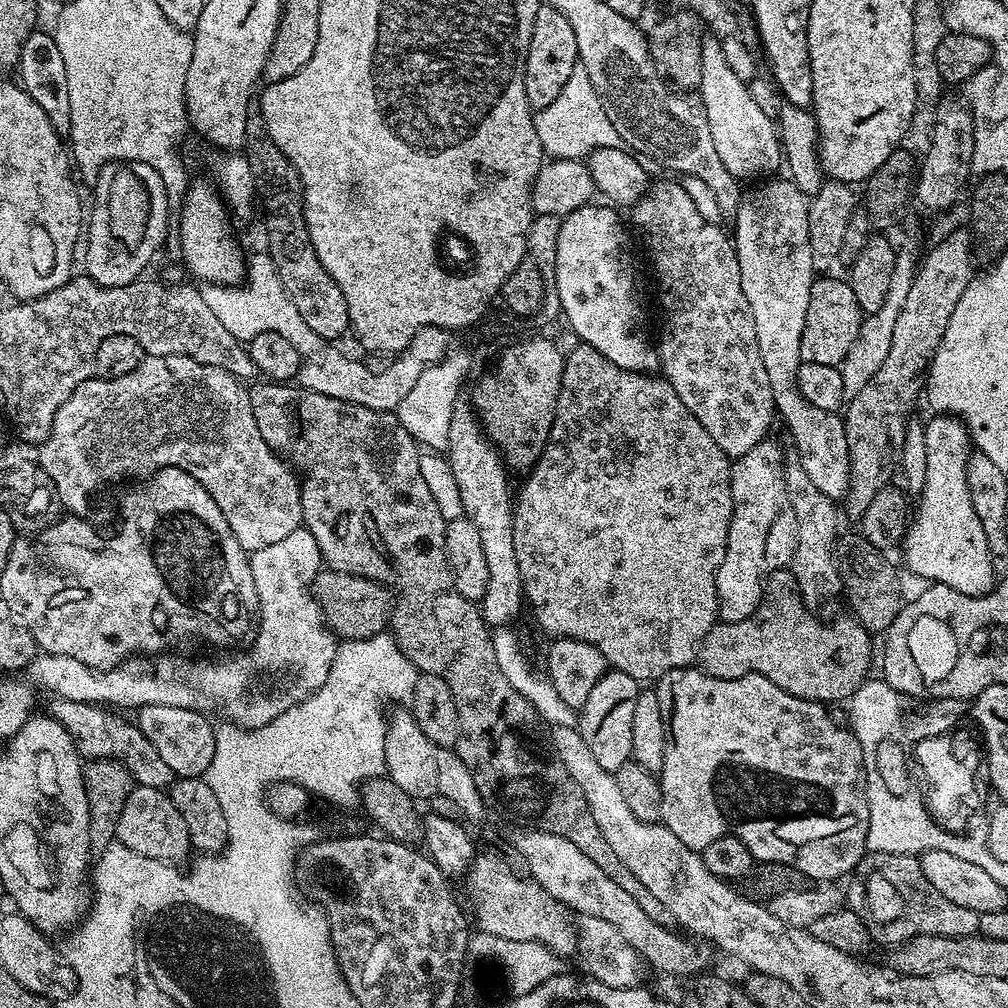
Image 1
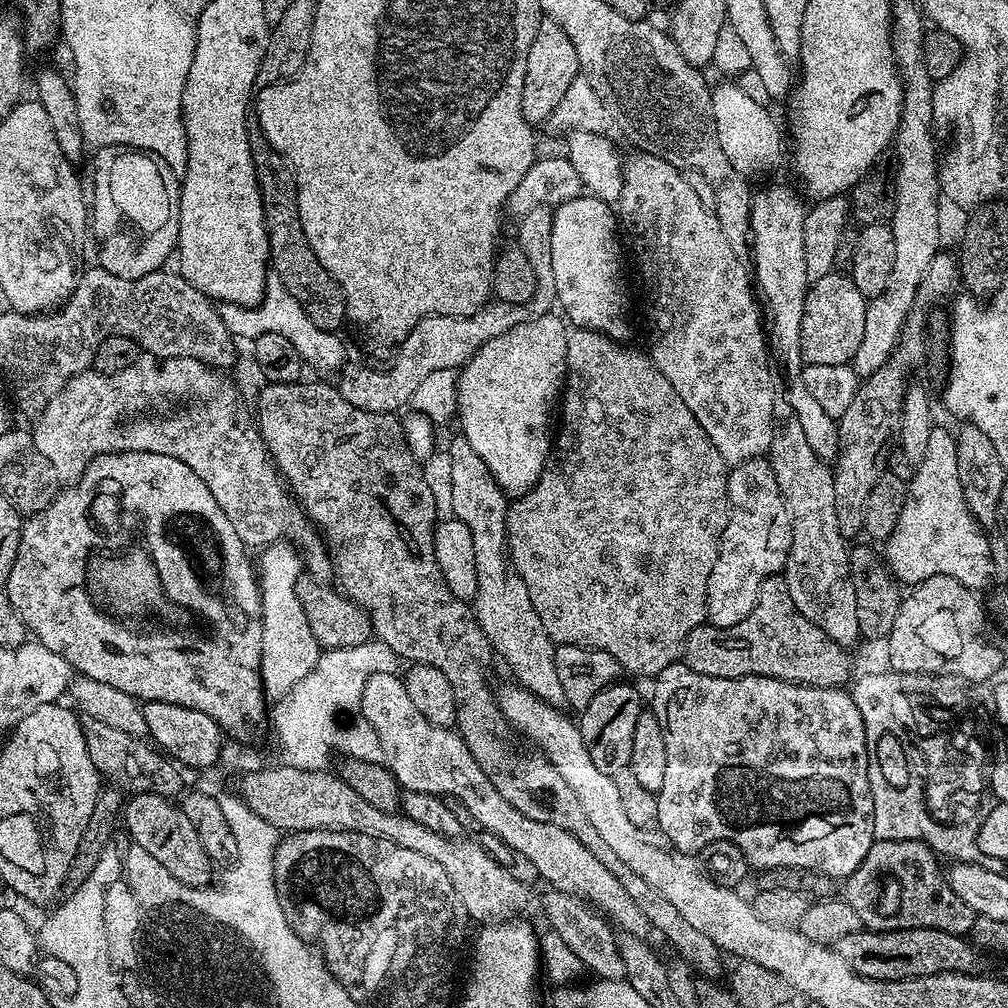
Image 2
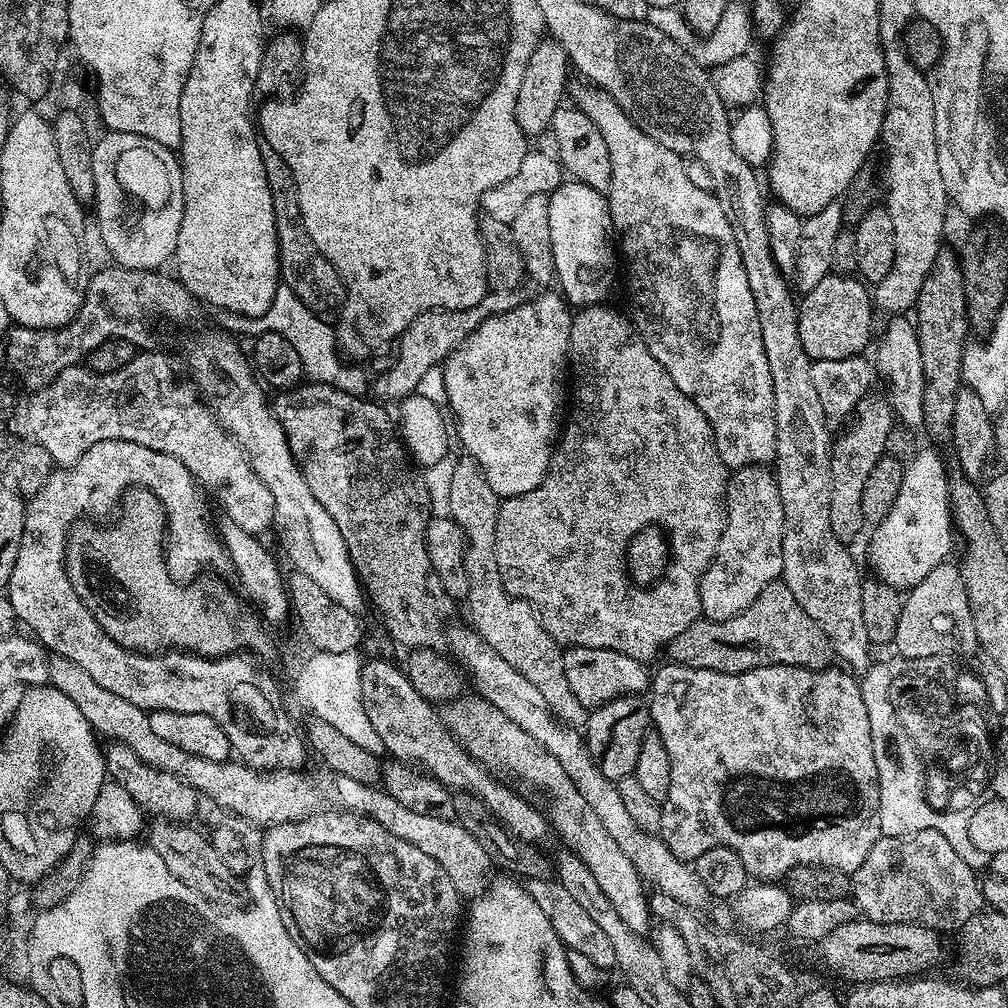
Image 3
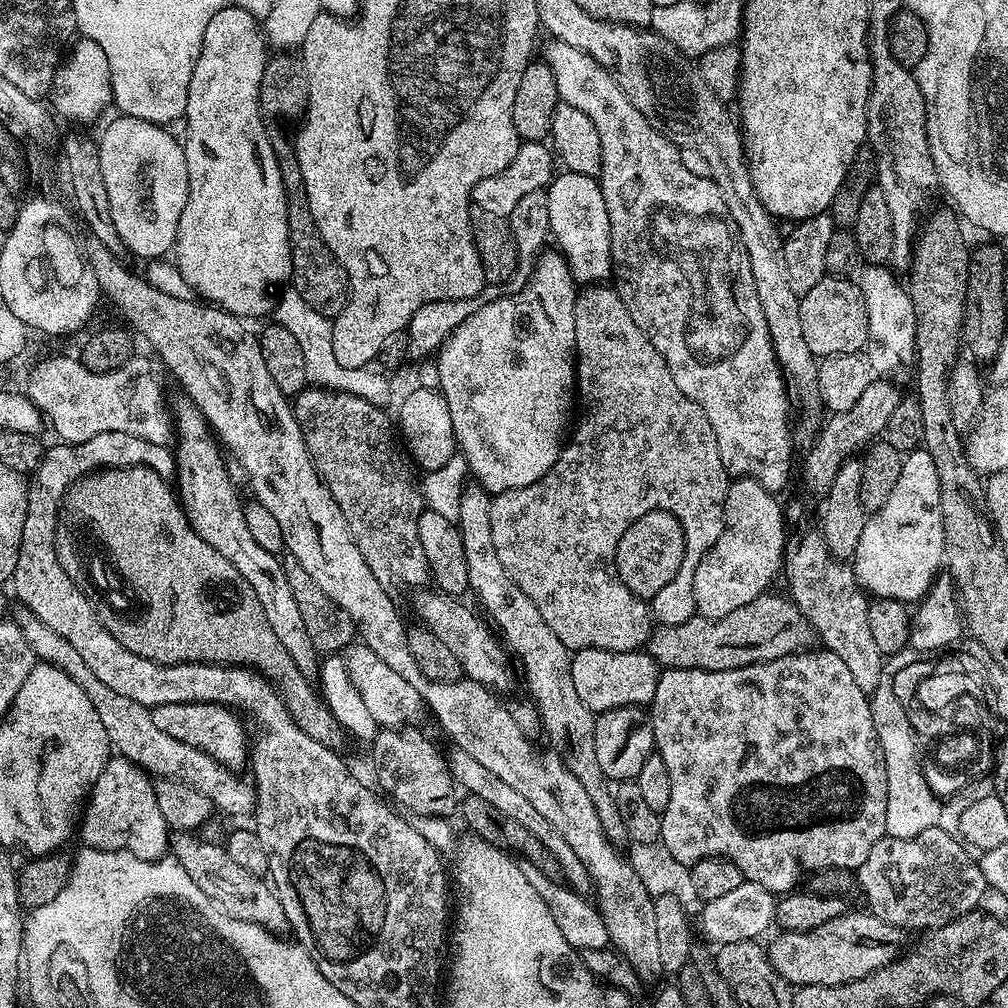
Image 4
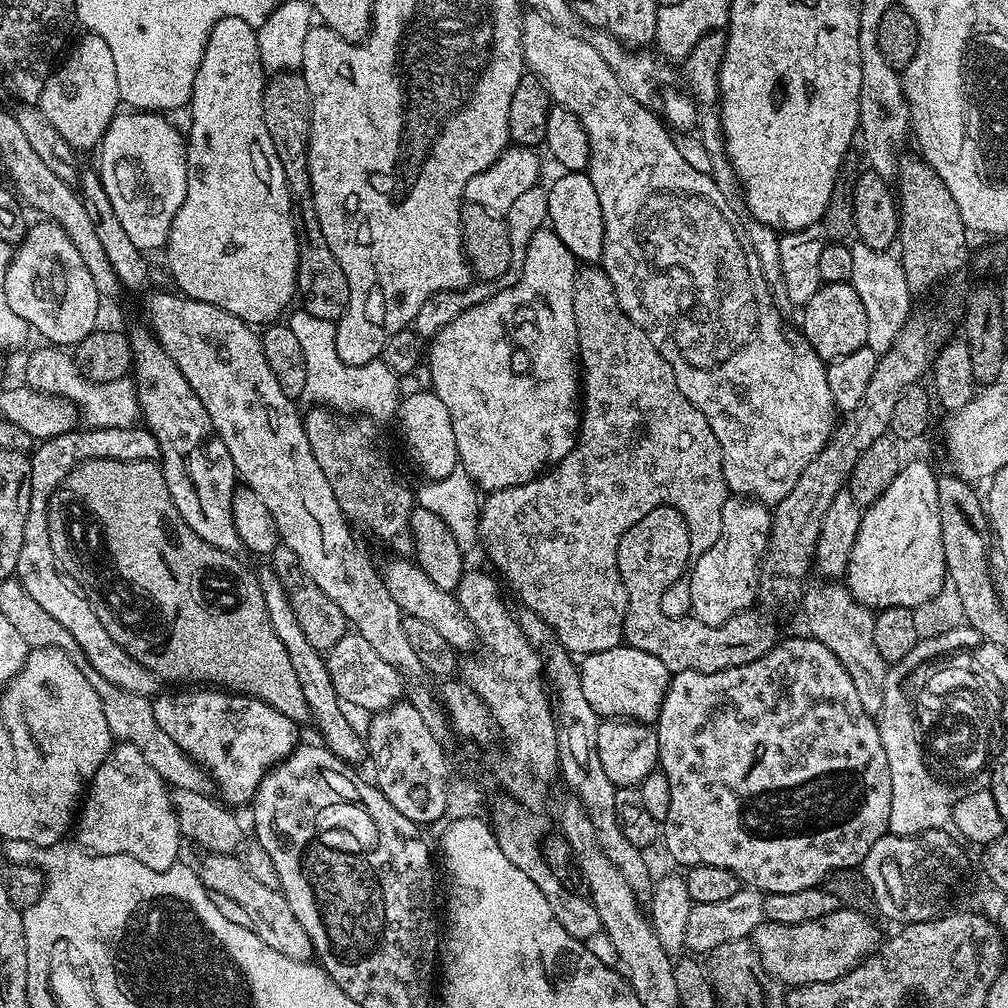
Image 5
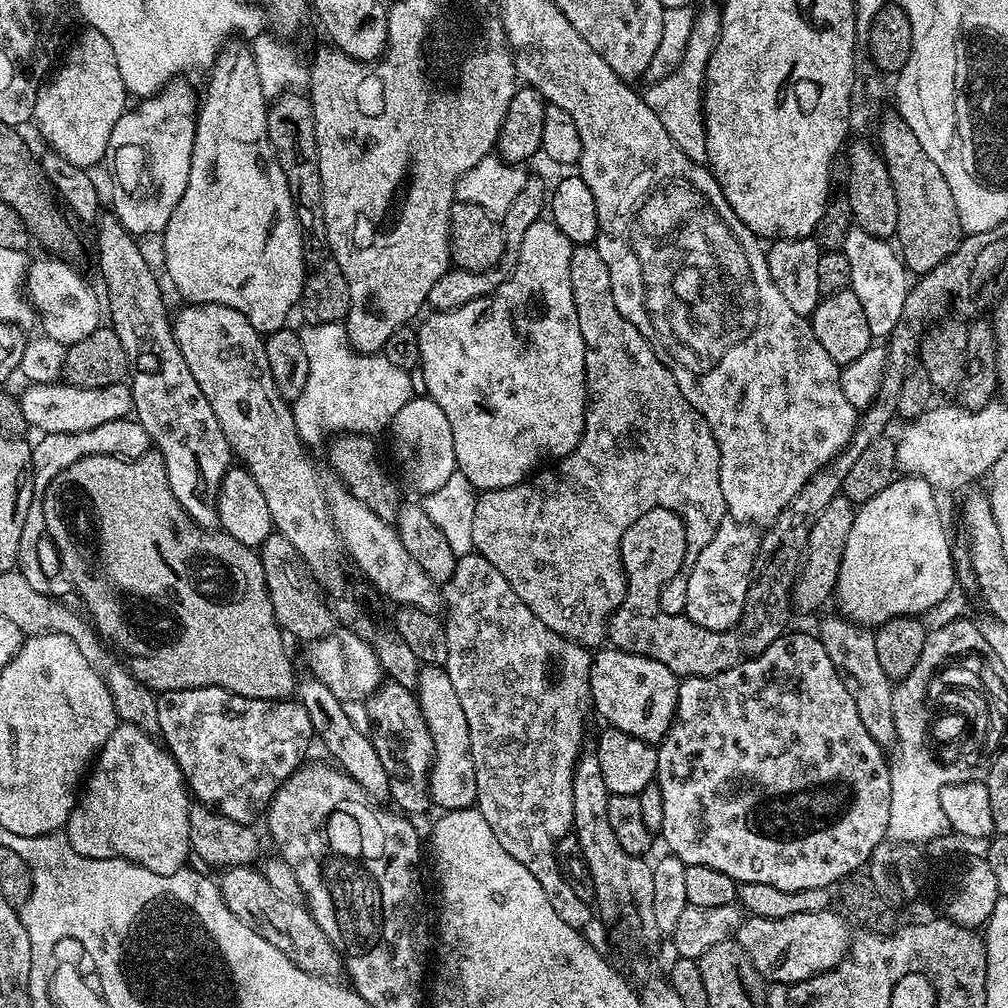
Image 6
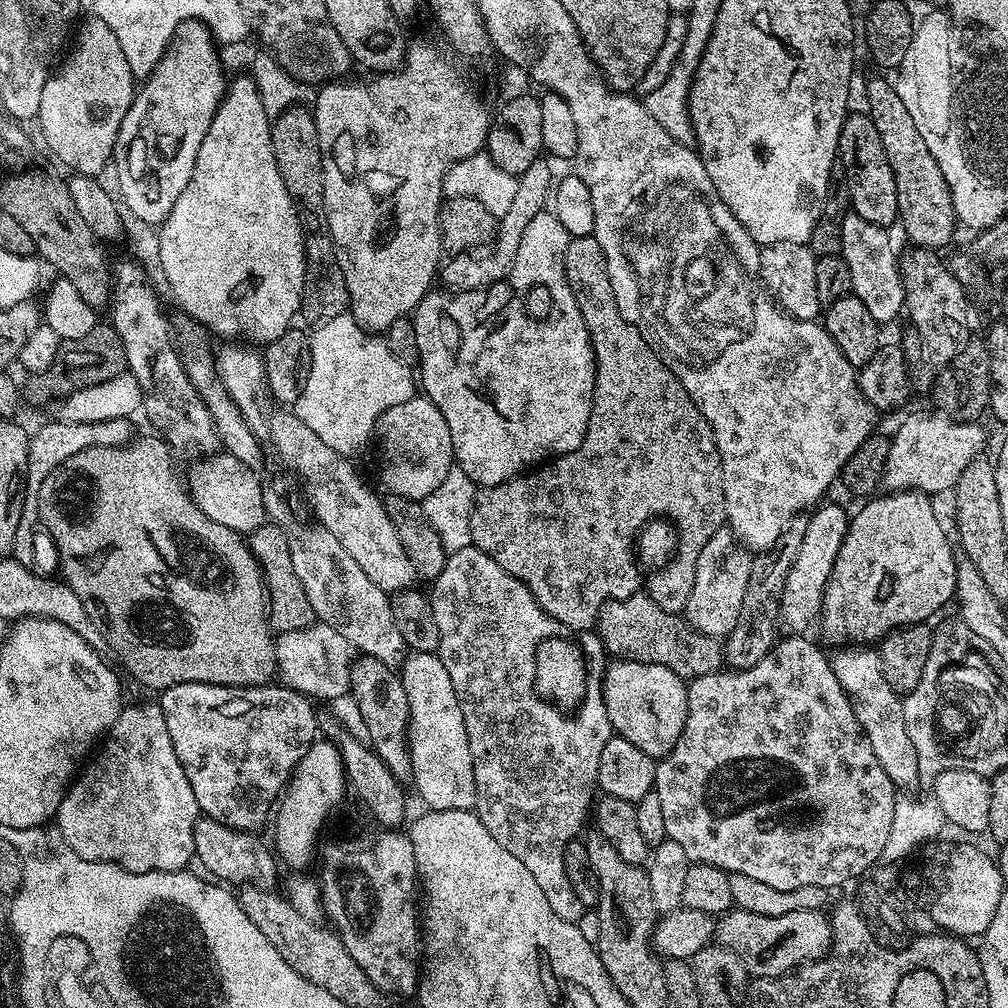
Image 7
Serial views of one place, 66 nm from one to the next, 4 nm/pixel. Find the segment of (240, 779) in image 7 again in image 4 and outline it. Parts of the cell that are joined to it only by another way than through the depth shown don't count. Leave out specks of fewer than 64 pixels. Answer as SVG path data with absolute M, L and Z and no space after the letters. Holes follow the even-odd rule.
M167 704L152 709L158 730L210 754L223 768L240 770L250 760L250 740L245 725L235 711L220 704Z

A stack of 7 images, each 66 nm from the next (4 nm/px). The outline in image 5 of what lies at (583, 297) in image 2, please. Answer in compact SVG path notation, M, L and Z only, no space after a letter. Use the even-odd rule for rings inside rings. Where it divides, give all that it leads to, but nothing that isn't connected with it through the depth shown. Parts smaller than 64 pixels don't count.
M568 170L560 175L564 176L547 185L547 223L551 231L556 232L558 238L562 238L562 246L566 246L566 250L570 250L570 254L578 262L588 266L595 265L604 255L604 223L594 182L590 182L587 171L584 170Z

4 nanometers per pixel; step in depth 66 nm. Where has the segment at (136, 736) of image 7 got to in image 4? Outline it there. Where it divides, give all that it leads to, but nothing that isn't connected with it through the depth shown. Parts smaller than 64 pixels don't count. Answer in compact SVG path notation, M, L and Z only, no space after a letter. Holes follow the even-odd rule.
M109 759L86 801L78 836L89 848L111 852L126 850L139 860L161 859L170 848L170 829L158 810L154 784L148 773L129 760Z

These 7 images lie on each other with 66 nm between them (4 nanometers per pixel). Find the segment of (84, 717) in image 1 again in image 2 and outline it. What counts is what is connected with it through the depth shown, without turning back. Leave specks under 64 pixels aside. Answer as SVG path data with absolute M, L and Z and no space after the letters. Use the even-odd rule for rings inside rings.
M85 719L82 727L90 762L94 762L94 766L105 781L111 782L128 794L153 792L158 796L176 798L185 791L186 785L180 777L181 769L163 752L143 739L122 734L122 730L114 730L114 726L106 726L106 722L97 720Z

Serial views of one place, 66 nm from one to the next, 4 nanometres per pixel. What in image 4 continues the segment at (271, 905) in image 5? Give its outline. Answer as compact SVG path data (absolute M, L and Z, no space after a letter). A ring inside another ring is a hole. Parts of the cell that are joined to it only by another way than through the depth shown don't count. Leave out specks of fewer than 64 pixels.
M178 832L170 840L170 856L182 870L210 898L216 907L221 908L235 920L257 924L270 932L283 933L288 928L288 919L278 902L275 891L261 877L252 876L238 862L230 859L227 847L211 844L208 840L199 840L199 835L190 832Z

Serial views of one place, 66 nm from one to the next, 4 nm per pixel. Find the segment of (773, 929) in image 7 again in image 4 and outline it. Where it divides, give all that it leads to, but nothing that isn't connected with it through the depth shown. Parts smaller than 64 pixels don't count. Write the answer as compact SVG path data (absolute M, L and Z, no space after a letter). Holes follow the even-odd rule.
M867 910L845 911L844 915L830 918L830 922L818 926L818 930L810 930L809 932L781 931L779 935L780 937L772 945L770 943L767 945L768 961L774 966L774 970L778 970L778 974L782 974L782 978L788 980L789 984L801 988L811 984L814 986L838 986L861 980L874 974L879 968L893 964L906 948L904 945L905 929L894 926L890 922L882 922L882 918L878 918L873 912Z

